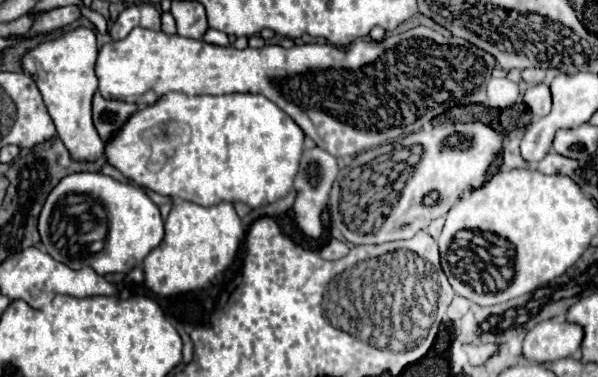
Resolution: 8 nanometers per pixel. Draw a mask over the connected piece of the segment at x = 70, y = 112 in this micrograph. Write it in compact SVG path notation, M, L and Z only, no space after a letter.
M78 27L56 41L38 45L24 57L24 71L30 73L44 97L50 117L54 119L58 137L68 147L74 159L98 159L104 153L104 141L100 139L92 123L92 95L98 89L94 75L96 63L96 37L90 29Z

